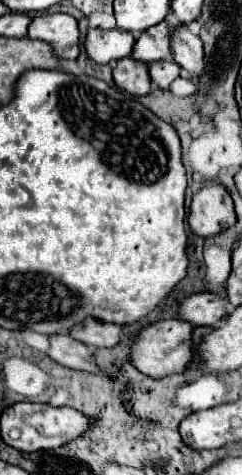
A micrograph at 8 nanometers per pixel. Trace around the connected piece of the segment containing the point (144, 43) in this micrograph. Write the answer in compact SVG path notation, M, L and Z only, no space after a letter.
M162 20L160 24L144 30L136 38L136 46L132 48L132 58L140 62L156 62L156 60L172 60L172 50L170 50L170 40L168 32L180 22L176 20Z

